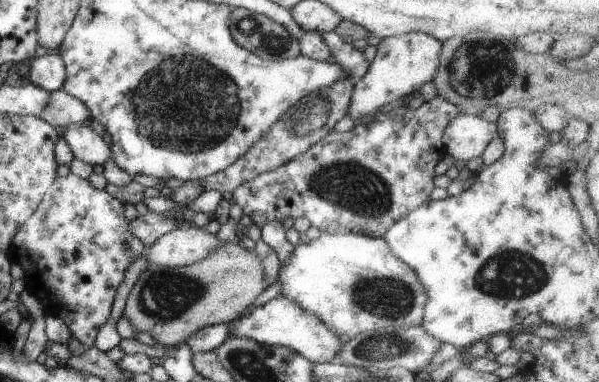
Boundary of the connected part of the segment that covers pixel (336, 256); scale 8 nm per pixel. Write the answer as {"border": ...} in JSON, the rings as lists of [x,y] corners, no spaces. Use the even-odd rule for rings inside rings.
{"border":[[[323,233],[306,244],[299,242],[294,246],[290,257],[281,263],[278,281],[284,285],[281,288],[282,297],[287,297],[314,314],[338,337],[343,334],[354,337],[383,327],[399,330],[406,330],[410,326],[419,327],[424,319],[424,306],[428,299],[426,288],[418,280],[417,273],[392,253],[383,237],[357,233]]]}

